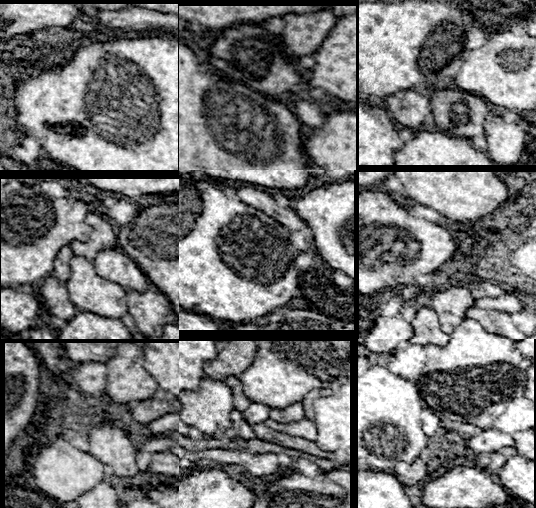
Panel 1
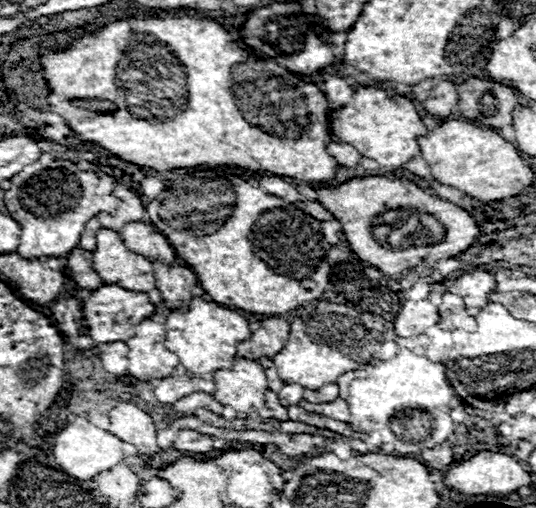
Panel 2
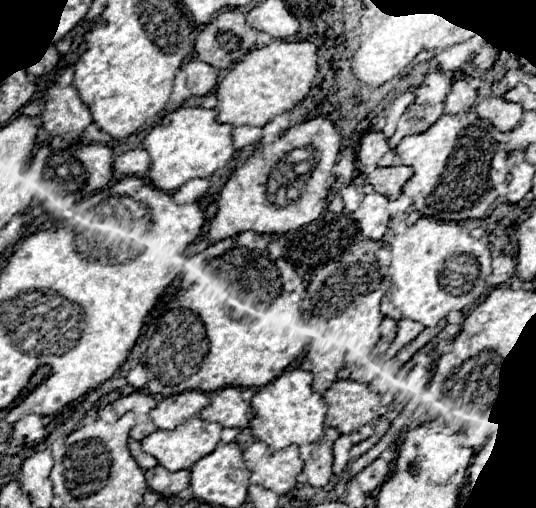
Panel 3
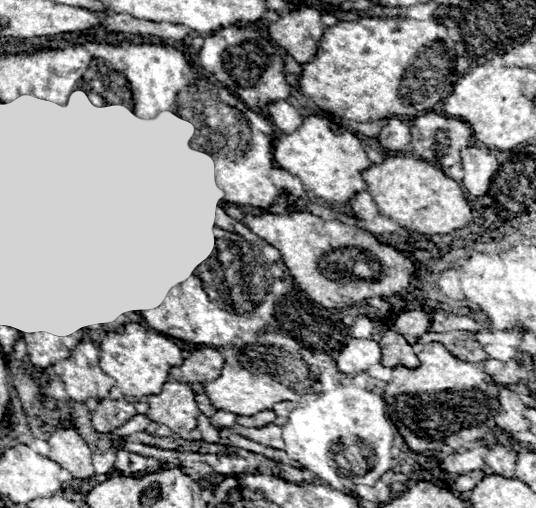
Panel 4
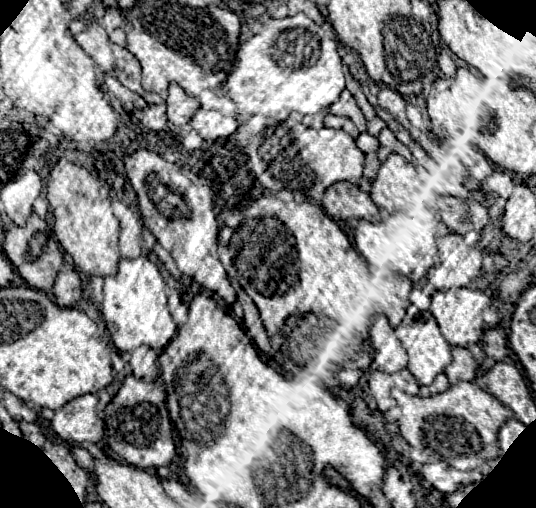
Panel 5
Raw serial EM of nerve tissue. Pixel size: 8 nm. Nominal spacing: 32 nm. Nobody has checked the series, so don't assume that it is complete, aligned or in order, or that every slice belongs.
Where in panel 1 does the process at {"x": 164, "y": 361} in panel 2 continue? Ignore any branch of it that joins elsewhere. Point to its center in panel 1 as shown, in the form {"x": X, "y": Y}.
{"x": 125, "y": 380}

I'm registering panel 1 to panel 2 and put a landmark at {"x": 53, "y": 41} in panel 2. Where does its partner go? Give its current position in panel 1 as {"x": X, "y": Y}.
{"x": 21, "y": 61}

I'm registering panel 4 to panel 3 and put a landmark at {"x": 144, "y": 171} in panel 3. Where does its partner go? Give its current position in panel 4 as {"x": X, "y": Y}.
{"x": 284, "y": 133}

